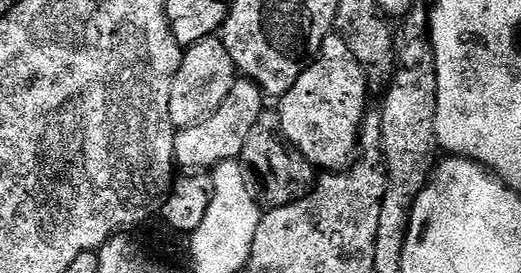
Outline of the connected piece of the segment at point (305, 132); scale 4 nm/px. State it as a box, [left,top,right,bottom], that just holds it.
[279,33,368,173]

